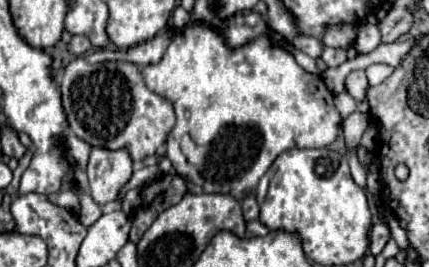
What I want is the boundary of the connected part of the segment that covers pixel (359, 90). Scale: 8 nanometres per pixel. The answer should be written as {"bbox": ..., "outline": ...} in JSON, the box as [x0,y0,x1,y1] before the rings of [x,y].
{"bbox":[345,71,369,113],"outline":[[[351,71],[351,73],[347,75],[345,89],[347,89],[347,93],[355,99],[357,109],[363,111],[363,113],[369,111],[369,107],[367,107],[367,97],[365,97],[367,87],[369,87],[369,83],[367,83],[367,75],[365,75],[365,71]]]}

